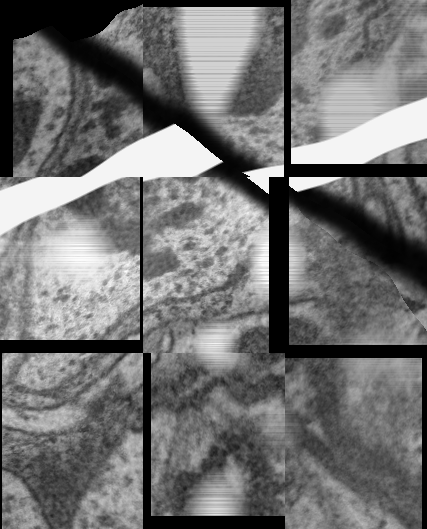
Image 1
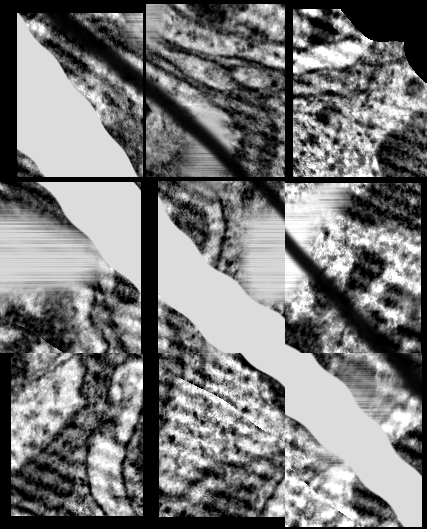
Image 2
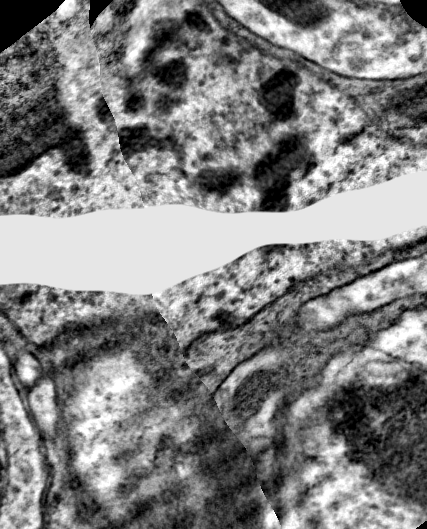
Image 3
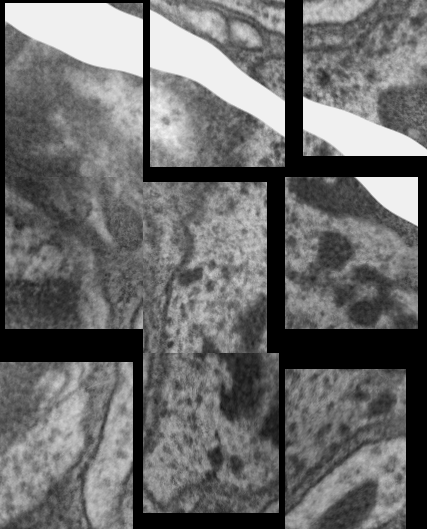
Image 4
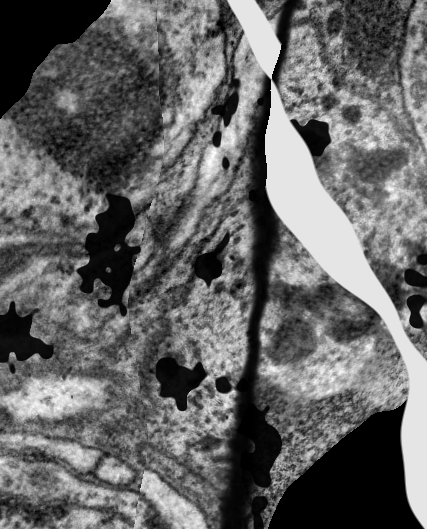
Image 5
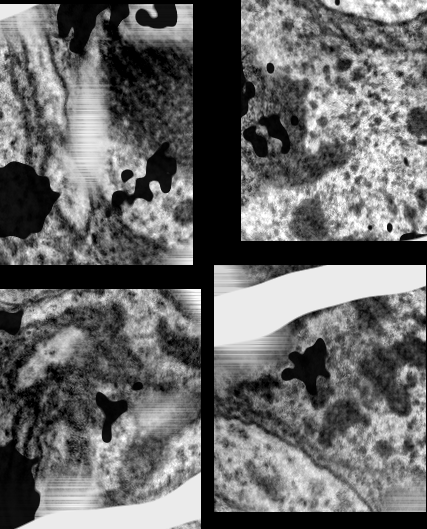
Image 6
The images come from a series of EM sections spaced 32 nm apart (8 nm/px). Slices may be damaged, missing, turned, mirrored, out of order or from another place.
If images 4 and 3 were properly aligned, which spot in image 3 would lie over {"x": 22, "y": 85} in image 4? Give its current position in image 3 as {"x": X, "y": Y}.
{"x": 142, "y": 528}

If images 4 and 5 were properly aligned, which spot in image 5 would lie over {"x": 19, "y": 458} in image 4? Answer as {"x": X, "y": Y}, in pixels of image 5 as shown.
{"x": 177, "y": 35}

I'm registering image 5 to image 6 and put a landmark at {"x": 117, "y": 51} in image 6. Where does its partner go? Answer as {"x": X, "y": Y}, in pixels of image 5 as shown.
{"x": 117, "y": 188}

